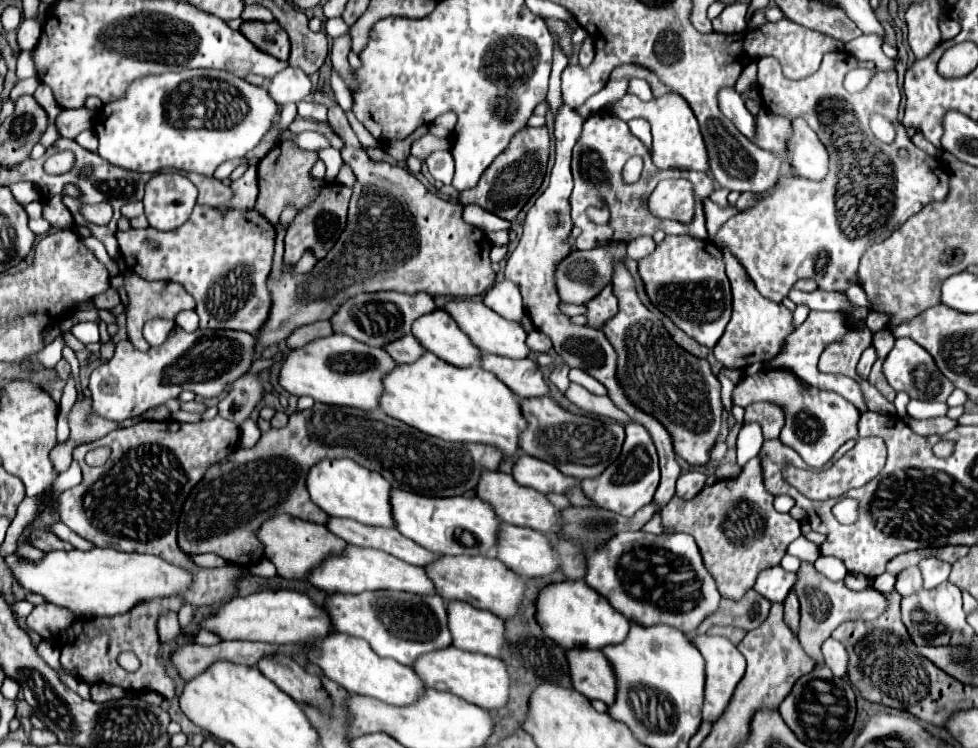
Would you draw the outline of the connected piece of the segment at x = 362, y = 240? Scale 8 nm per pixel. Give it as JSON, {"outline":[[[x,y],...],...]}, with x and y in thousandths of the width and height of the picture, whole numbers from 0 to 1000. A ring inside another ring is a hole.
{"outline":[[[336,142],[336,168],[345,182],[353,187],[353,201],[349,203],[349,209],[365,235],[365,246],[361,251],[361,265],[357,273],[355,305],[345,321],[345,326],[340,329],[340,334],[334,340],[334,345],[326,348],[316,366],[302,369],[298,366],[296,356],[289,356],[289,372],[285,377],[273,374],[275,388],[279,393],[279,420],[275,420],[277,425],[265,449],[267,465],[289,457],[306,436],[312,436],[324,428],[336,428],[357,398],[369,390],[377,393],[377,390],[404,388],[414,393],[435,390],[439,396],[484,398],[484,396],[492,396],[506,377],[506,364],[502,361],[502,348],[500,348],[502,324],[496,316],[496,310],[492,310],[490,305],[473,294],[471,273],[463,273],[447,265],[422,233],[418,233],[416,225],[400,222],[396,217],[381,217],[375,209],[375,203],[369,198],[349,142]],[[396,345],[410,345],[410,358],[408,356],[402,358]]]}

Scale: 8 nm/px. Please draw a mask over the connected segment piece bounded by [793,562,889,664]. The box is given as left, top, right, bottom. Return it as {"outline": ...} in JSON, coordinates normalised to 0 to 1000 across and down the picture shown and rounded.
{"outline":[[[821,751],[815,765],[815,778],[811,783],[815,789],[817,805],[819,805],[819,837],[817,837],[817,858],[823,866],[827,877],[831,877],[837,888],[842,888],[839,861],[850,850],[850,845],[860,834],[868,829],[895,829],[899,826],[909,805],[907,799],[897,791],[895,786],[887,786],[882,791],[868,789],[862,778],[850,778],[842,767],[837,767],[831,754]]]}

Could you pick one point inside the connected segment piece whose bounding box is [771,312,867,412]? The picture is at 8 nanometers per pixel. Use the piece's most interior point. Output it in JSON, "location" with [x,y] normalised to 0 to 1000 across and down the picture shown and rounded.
{"location":[818,472]}

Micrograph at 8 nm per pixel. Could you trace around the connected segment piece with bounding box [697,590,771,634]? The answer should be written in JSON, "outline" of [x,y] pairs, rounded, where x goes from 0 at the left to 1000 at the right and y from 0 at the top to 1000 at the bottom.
{"outline":[[[766,789],[766,794],[758,799],[758,805],[739,799],[737,816],[733,816],[733,821],[725,826],[725,832],[719,832],[717,842],[713,845],[715,848],[723,845],[727,837],[754,837],[760,842],[770,842],[784,829],[786,816],[788,816],[788,805],[778,794],[774,794],[772,789]]]}

